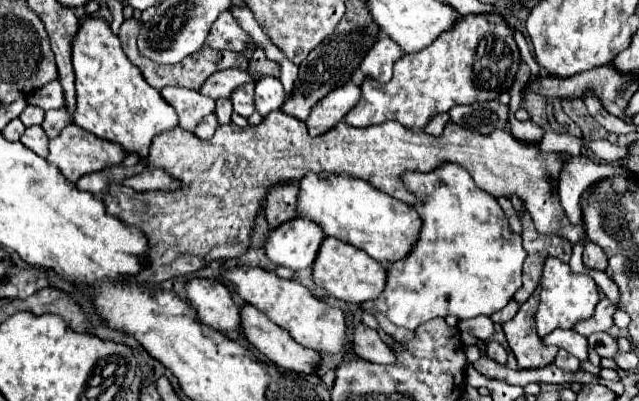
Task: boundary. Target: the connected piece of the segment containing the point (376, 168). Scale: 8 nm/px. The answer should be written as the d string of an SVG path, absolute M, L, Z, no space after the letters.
M276 110L258 126L220 126L212 140L200 140L194 132L176 126L152 140L148 168L168 172L172 178L180 180L180 188L168 192L132 190L124 186L122 180L132 176L134 170L120 164L86 176L82 182L86 182L88 190L104 202L110 214L144 232L148 248L152 248L152 260L148 260L136 274L136 280L140 284L160 284L168 278L188 276L208 266L212 260L228 260L244 254L250 244L254 216L262 208L266 192L276 182L298 182L308 170L318 174L350 174L370 182L396 200L414 204L416 200L400 182L400 174L406 170L432 172L442 162L460 164L470 172L478 188L496 198L510 198L512 194L522 198L540 234L554 232L572 244L584 236L582 226L572 226L560 202L550 196L546 178L552 176L558 180L558 154L540 154L538 146L518 142L508 130L494 130L484 136L454 122L446 124L442 136L408 130L398 122L366 128L354 128L340 122L322 136L312 138L302 120Z

